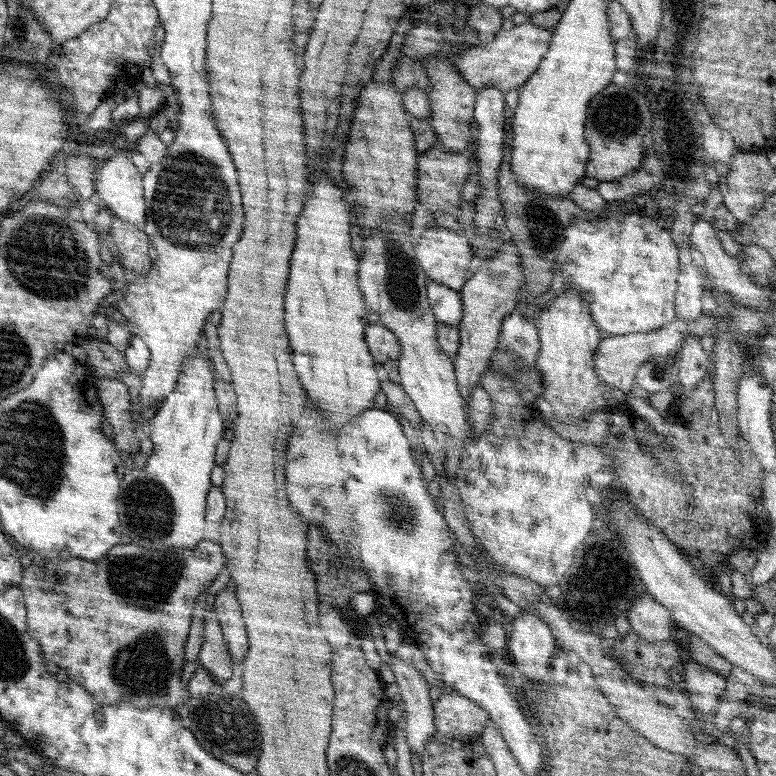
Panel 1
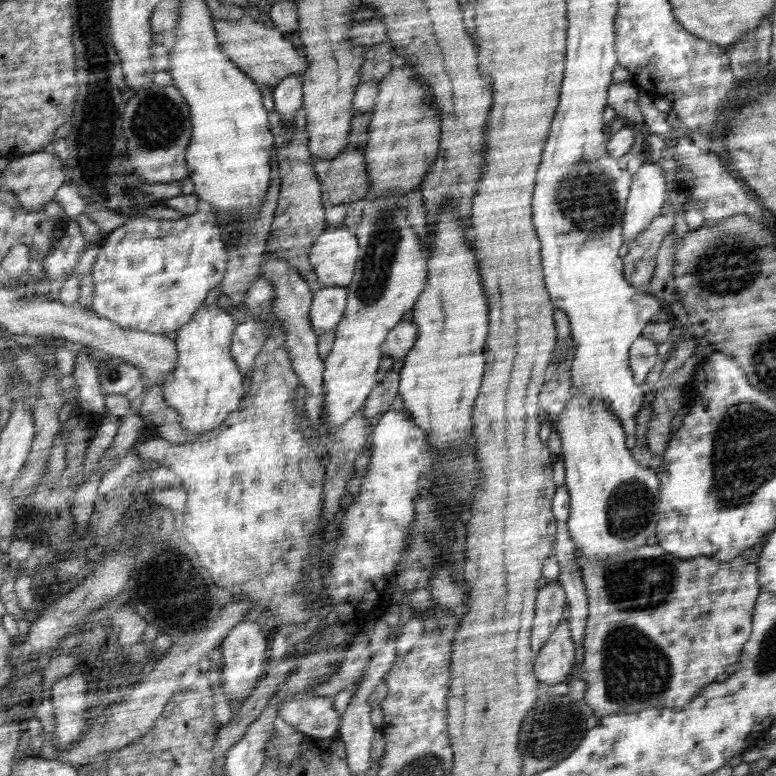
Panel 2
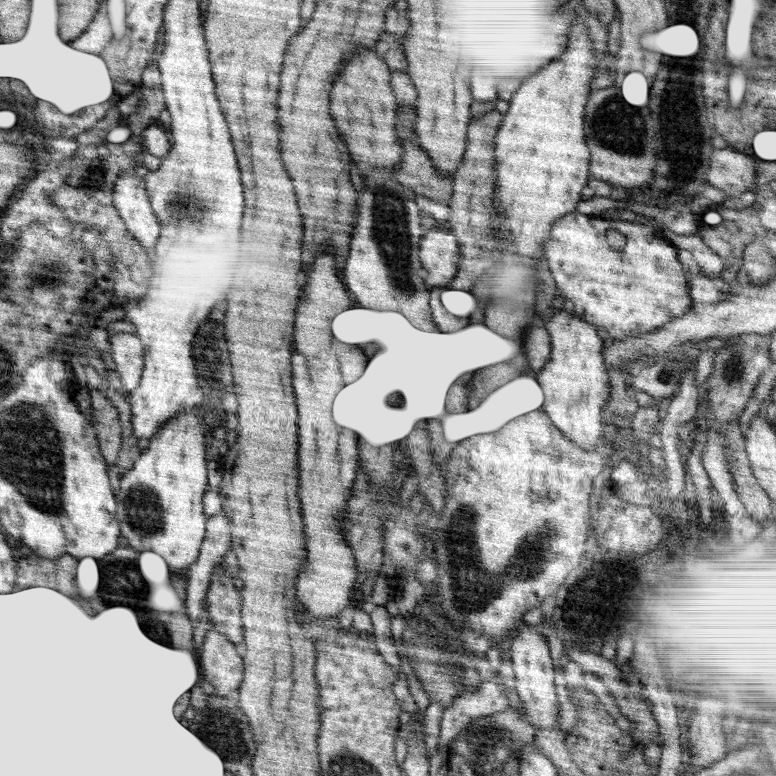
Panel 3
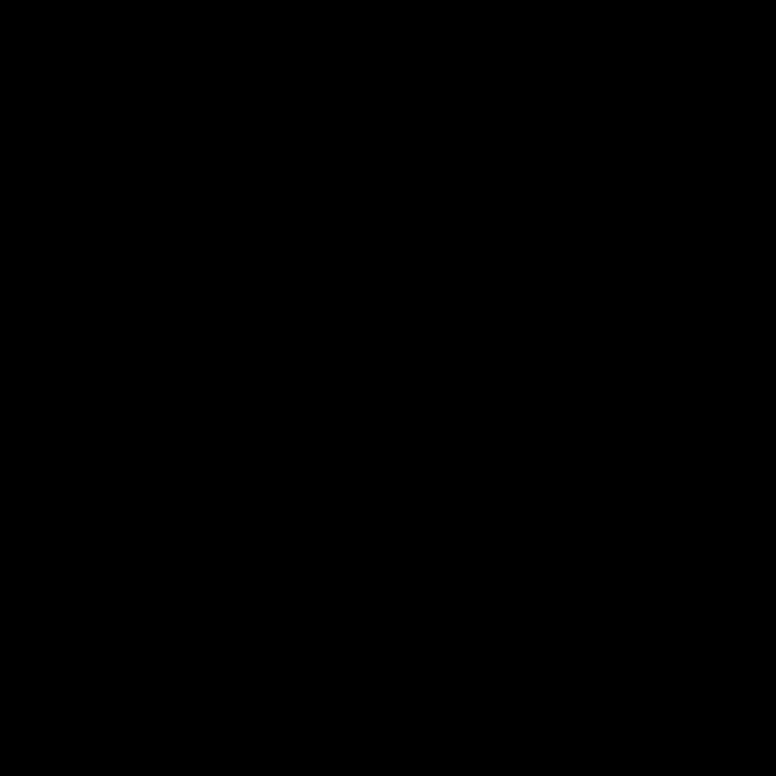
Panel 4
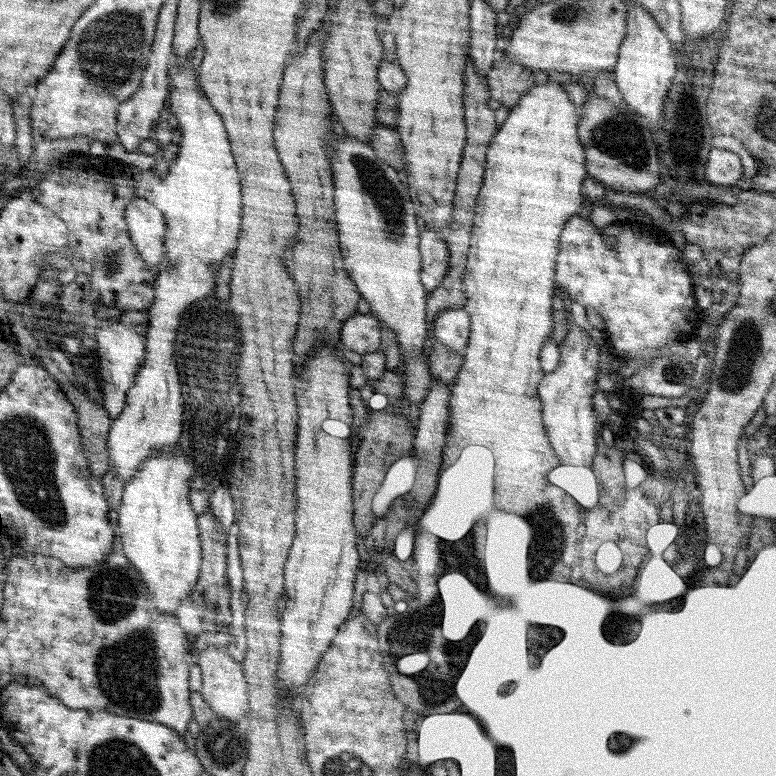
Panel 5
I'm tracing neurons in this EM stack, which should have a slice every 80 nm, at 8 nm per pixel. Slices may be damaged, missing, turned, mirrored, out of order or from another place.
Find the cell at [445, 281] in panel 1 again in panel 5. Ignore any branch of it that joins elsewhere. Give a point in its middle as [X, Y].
[435, 254]

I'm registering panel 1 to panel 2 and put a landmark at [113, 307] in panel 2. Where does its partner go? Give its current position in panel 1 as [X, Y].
[662, 307]

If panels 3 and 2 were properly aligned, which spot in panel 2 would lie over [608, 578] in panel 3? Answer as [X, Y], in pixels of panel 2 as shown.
[167, 578]

